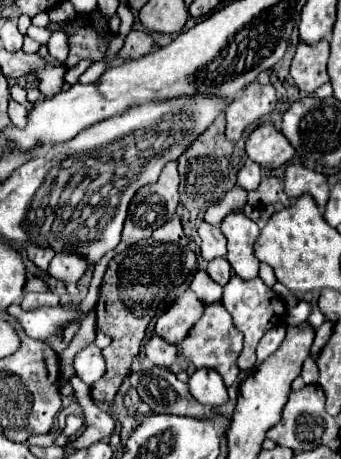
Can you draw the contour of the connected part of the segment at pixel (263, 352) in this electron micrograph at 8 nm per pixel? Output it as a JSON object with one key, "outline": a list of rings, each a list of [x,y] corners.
{"outline":[[[276,325],[272,329],[268,329],[268,333],[264,333],[264,337],[260,339],[260,345],[258,345],[258,361],[264,361],[268,355],[272,355],[276,351],[276,347],[280,347],[282,339],[284,339],[284,325]]]}

